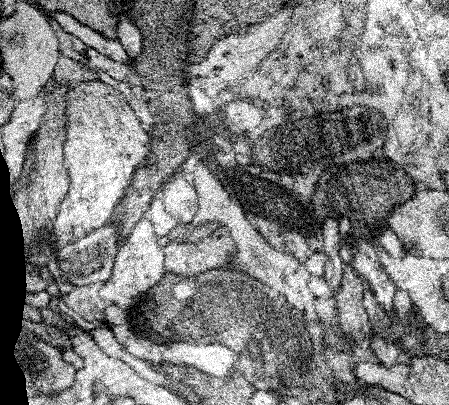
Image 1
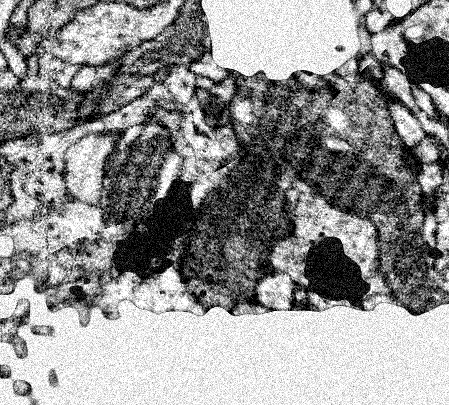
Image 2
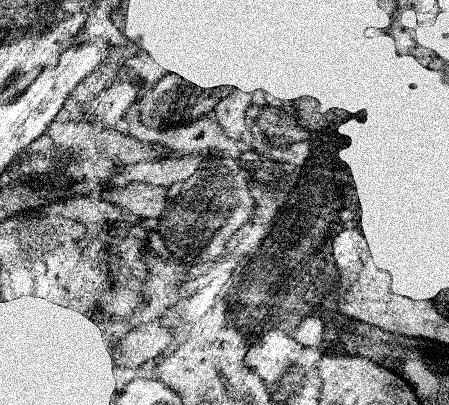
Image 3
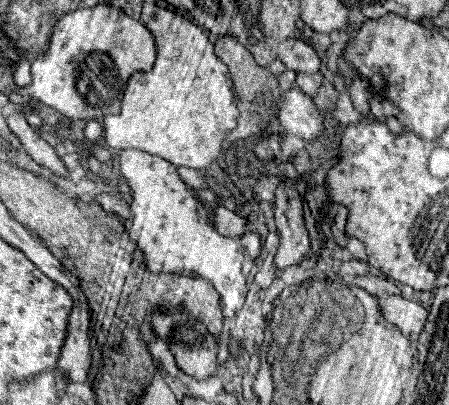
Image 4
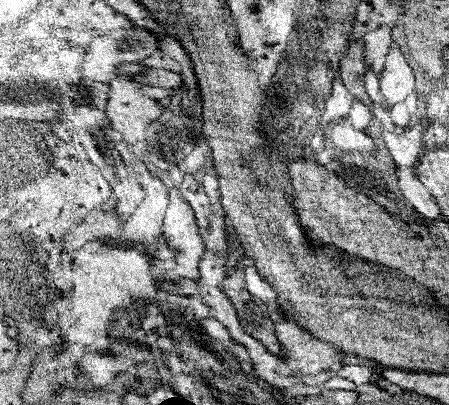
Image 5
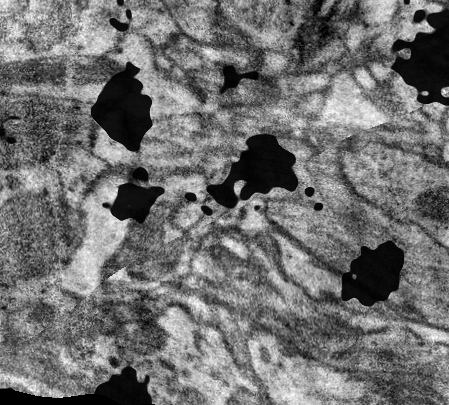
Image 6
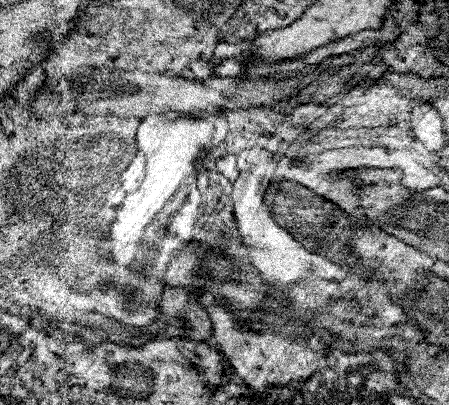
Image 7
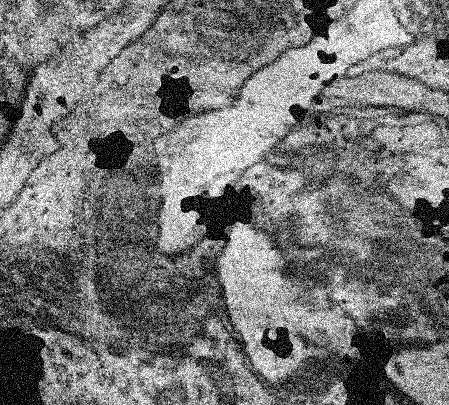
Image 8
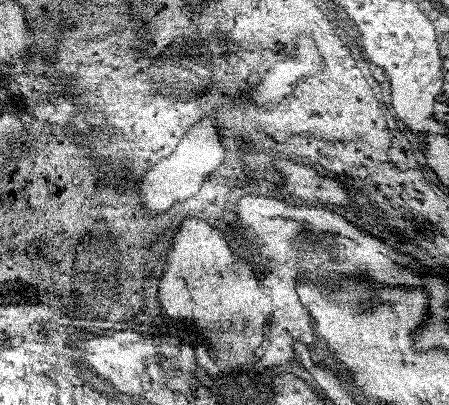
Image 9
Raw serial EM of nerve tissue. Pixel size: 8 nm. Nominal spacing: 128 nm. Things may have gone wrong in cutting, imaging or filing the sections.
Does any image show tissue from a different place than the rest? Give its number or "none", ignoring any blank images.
4

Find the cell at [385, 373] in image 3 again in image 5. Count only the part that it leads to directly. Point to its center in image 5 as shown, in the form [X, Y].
[303, 356]

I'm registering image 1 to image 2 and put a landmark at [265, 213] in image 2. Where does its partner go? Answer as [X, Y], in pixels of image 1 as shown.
[319, 258]

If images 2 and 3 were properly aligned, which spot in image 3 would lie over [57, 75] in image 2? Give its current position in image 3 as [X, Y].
[105, 113]

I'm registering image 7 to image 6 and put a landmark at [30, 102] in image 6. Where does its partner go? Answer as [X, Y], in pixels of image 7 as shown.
[36, 144]

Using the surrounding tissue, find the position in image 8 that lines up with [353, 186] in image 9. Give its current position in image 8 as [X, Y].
[401, 152]

